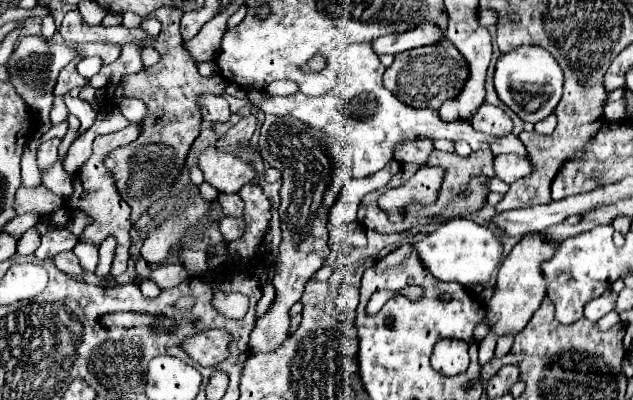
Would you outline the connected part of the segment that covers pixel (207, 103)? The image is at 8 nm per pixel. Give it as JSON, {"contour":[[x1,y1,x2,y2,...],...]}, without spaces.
{"contour":[[216,94,200,96,200,112,202,112,202,120,208,122,226,122,230,118,228,102]]}

